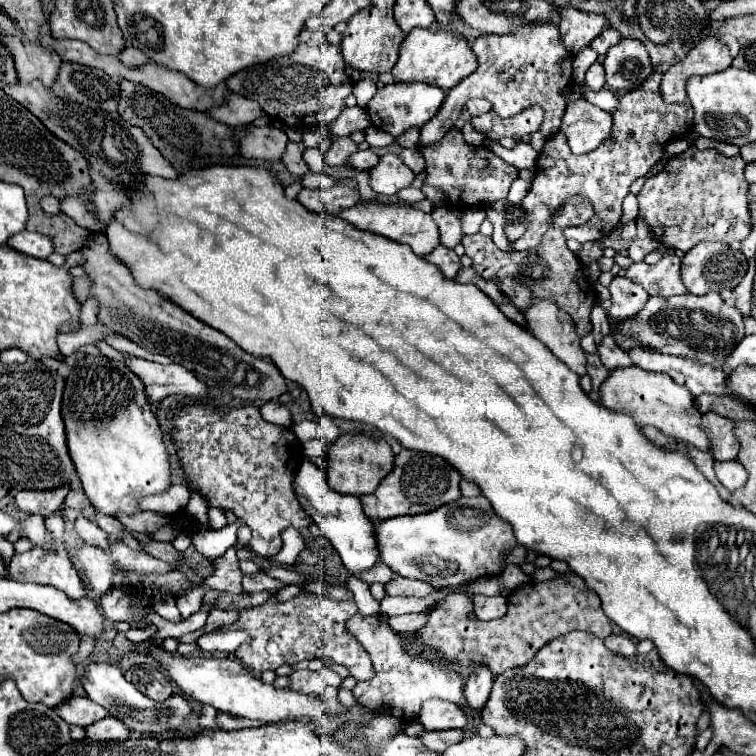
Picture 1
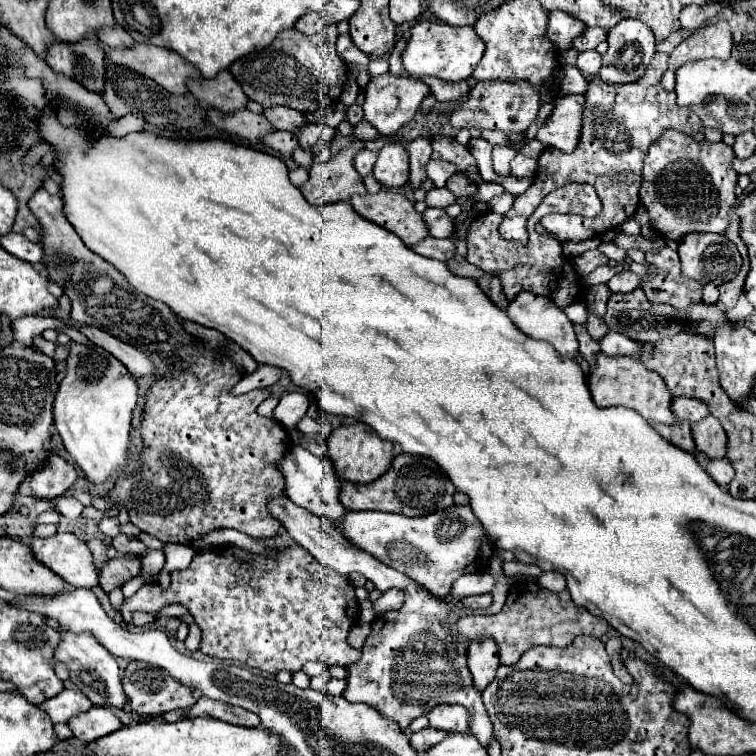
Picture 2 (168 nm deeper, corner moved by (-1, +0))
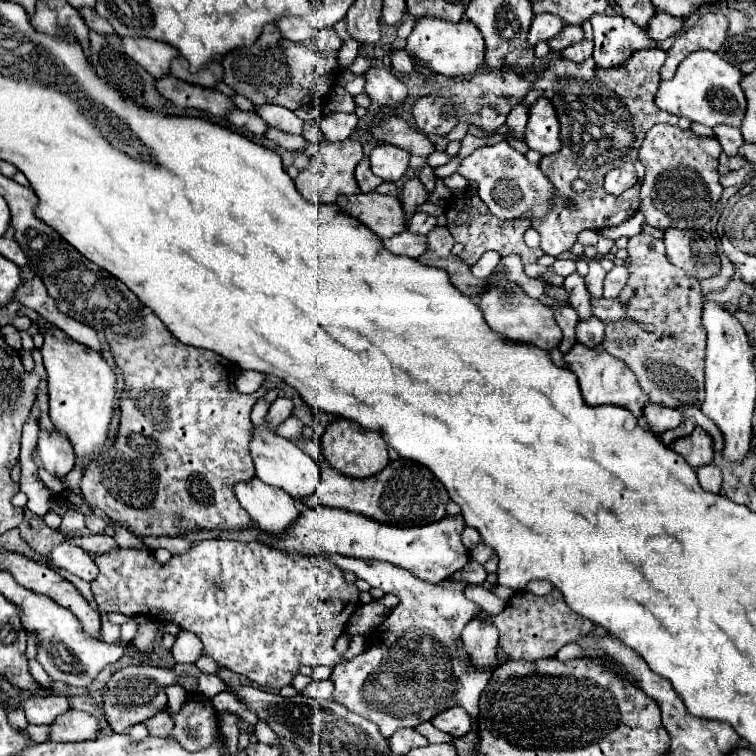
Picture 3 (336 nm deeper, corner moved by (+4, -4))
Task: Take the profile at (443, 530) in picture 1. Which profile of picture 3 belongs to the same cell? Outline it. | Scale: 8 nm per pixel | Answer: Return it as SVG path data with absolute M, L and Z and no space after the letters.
M308 508L304 514L300 514L290 532L284 532L284 536L264 534L262 542L286 548L294 556L342 554L364 560L384 560L412 572L430 584L440 584L454 572L460 572L470 560L470 552L460 538L464 526L466 524L460 514L446 516L434 524L418 528L394 528L390 524L378 524L366 516L358 516L356 512L338 512L336 508Z

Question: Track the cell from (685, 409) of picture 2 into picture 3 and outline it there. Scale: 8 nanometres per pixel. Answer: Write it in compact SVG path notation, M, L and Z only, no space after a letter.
M650 402L650 404L644 406L644 420L648 422L650 430L654 434L658 434L658 432L664 432L664 430L678 428L682 424L682 414L674 408Z

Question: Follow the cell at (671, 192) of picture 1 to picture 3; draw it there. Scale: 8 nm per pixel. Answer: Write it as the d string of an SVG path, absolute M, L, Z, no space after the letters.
M656 124L646 132L646 138L640 146L638 160L646 168L646 178L640 186L640 212L646 218L646 224L666 232L668 228L678 230L702 230L718 210L718 202L722 198L722 184L718 180L718 156L722 154L722 146L716 138L698 136L692 130L680 130L670 124Z

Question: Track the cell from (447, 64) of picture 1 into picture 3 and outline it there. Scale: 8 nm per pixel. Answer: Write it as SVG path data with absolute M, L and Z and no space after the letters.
M430 16L418 18L406 42L406 52L418 66L428 68L434 74L442 74L446 78L474 74L484 64L484 38L480 30L466 18L462 18L462 22L456 24Z

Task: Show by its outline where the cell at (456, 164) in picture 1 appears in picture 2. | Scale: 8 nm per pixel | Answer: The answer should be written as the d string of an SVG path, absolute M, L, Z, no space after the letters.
M433 136L431 146L433 146L433 158L441 158L441 160L457 164L459 172L465 172L469 166L475 164L475 158L471 156L471 152L453 138Z

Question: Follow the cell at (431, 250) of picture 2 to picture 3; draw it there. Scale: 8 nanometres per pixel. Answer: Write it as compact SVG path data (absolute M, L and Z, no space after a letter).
M404 230L390 240L384 240L384 246L392 254L398 254L398 256L420 258L428 250L428 240L426 240L426 236L418 236L418 234L412 234L412 232Z

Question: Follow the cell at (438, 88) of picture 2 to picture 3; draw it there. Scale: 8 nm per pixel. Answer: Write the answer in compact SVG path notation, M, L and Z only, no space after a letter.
M406 50L392 52L390 58L392 58L392 68L394 68L394 72L400 72L400 74L420 74L420 72L414 68L414 60L406 54Z

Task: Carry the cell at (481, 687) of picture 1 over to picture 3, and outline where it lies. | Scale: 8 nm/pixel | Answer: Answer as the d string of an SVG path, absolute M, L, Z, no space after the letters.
M474 618L462 630L462 644L470 656L470 662L476 668L496 668L496 664L498 664L498 656L496 656L498 630L492 624L488 624L480 618Z

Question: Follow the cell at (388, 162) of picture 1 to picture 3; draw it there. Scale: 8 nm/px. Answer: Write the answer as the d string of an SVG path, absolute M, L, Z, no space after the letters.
M380 144L370 154L372 172L380 176L384 182L398 182L408 170L408 160L410 154L392 144Z

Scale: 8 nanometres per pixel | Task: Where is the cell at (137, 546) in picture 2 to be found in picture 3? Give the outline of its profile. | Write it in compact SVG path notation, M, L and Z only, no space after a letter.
M90 534L90 536L78 536L78 538L70 538L70 542L74 542L76 546L94 552L94 554L106 554L118 548L118 544L114 542L112 536L104 536L104 534Z

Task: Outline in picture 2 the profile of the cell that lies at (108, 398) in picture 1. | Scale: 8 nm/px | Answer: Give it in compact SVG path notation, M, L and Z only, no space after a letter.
M67 344L69 358L65 378L53 402L53 422L65 450L91 482L117 478L129 462L127 442L131 414L137 402L137 384L119 360L95 344Z

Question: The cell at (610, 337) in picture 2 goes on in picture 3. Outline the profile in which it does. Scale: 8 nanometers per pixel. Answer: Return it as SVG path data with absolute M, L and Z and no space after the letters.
M596 316L582 320L576 330L578 330L578 342L588 348L596 348L604 340L604 324Z

